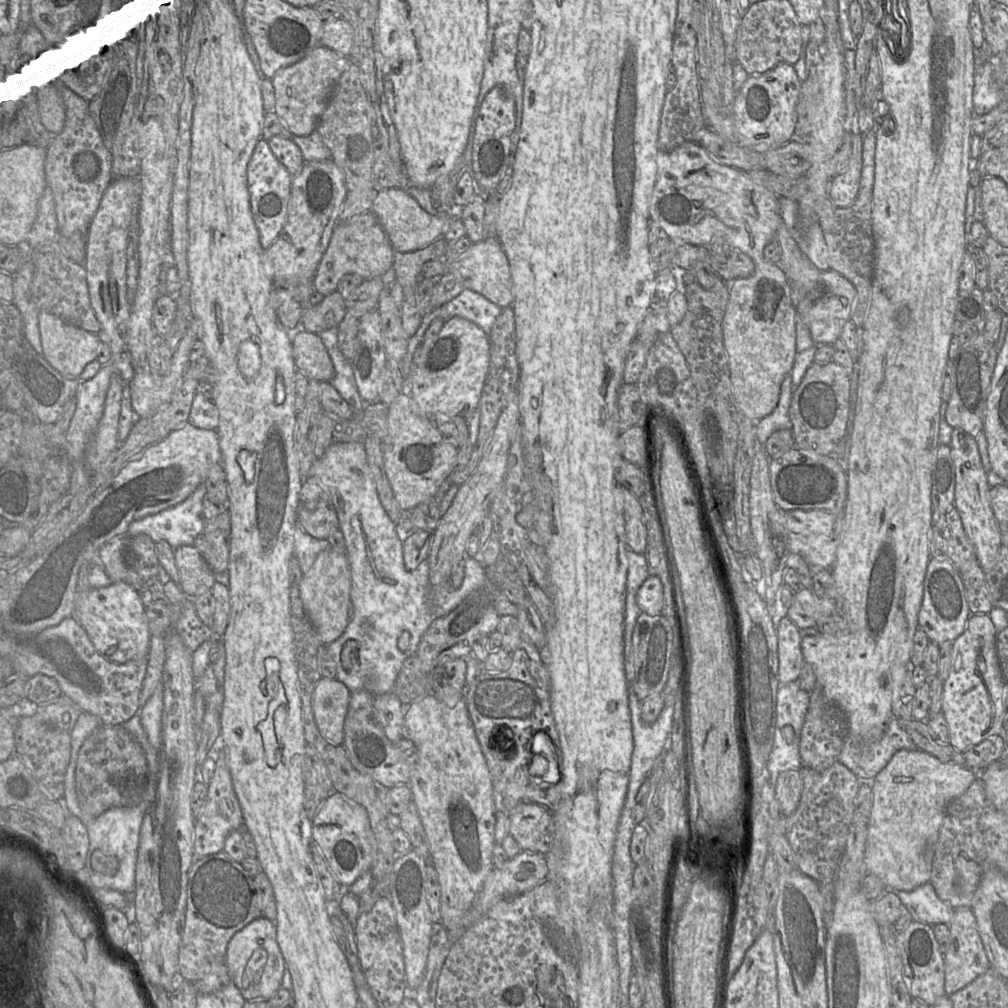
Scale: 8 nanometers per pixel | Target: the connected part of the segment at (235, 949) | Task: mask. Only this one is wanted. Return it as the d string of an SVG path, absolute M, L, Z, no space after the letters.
M259 917L236 932L227 945L225 964L230 980L246 1001L269 1000L282 987L281 982L287 969L277 943L275 922Z

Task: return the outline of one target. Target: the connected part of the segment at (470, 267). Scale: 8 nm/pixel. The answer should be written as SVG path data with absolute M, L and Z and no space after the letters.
M497 237L475 242L456 260L444 262L444 274L454 274L462 282L464 288L482 294L501 308L513 305L514 296L510 265Z

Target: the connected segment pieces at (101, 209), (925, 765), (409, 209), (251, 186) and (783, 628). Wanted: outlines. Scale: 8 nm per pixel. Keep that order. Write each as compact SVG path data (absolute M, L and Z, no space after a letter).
M112 177L89 224L85 239L83 266L91 306L101 325L97 334L109 344L112 354L122 354L126 349L125 325L131 306L127 287L126 249L134 207L138 207L137 185L134 180Z
M898 750L893 754L887 765L872 780L872 809L868 824L868 835L866 840L864 865L867 873L879 877L892 891L912 891L918 886L930 882L931 878L931 847L937 841L940 828L943 823L947 805L955 798L961 796L969 786L977 779L977 772L968 767L943 762L935 756L921 750Z
M401 188L377 192L372 203L372 212L375 213L393 248L399 252L413 252L443 238L450 223L459 218L459 209L455 208L448 214L430 215L420 207L407 190Z
M261 137L247 165L247 188L252 216L259 232L260 244L265 250L276 240L285 224L291 196L292 177L273 154L268 141Z
M789 617L776 626L778 636L778 678L781 684L797 681L804 665L800 629Z

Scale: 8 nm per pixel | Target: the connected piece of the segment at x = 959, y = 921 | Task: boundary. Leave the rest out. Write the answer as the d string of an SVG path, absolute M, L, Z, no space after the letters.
M972 908L955 909L950 924L950 944L943 955L945 964L945 992L952 995L965 988L990 969L990 962L984 949Z

